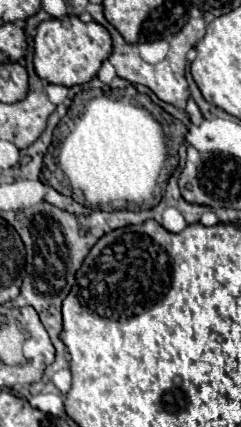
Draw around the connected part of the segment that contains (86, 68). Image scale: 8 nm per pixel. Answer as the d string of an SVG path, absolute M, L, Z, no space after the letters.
M68 16L62 20L52 18L38 26L38 34L34 38L34 68L42 80L48 80L52 84L84 84L98 74L102 62L110 56L110 52L112 38L102 24L94 20L82 22L78 16Z

